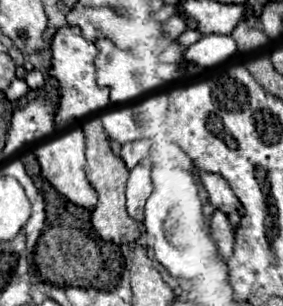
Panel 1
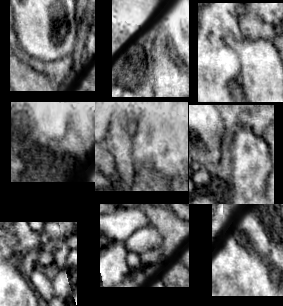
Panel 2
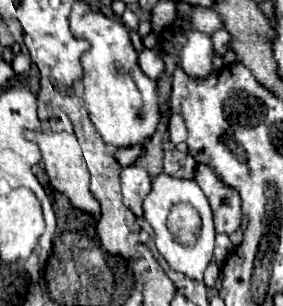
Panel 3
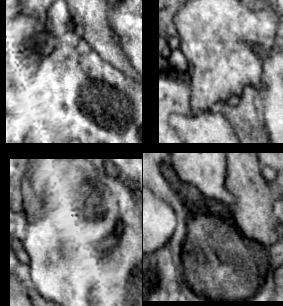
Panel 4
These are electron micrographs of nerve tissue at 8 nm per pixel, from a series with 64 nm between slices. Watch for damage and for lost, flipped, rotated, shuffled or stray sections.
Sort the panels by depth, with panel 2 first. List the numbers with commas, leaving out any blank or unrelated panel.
2, 1, 3, 4

